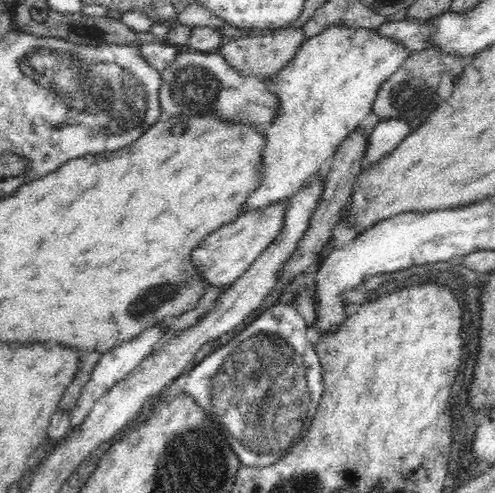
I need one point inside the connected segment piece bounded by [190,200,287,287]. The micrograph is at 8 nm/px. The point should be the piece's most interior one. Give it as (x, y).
(222, 257)

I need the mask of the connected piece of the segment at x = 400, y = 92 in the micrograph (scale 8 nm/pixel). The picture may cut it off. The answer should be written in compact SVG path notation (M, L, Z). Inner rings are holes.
M429 46L420 52L412 52L406 57L402 66L391 74L380 86L377 97L373 102L373 111L380 120L390 117L406 118L412 128L416 128L418 124L422 124L426 120L426 116L434 110L432 106L432 96L436 96L438 86L442 84L444 74L448 72L454 78L458 78L458 74L462 74L462 68L473 59L474 54L468 56L450 56L449 54L442 54L437 49L437 46ZM424 102L426 106L430 104L432 110L424 110Z

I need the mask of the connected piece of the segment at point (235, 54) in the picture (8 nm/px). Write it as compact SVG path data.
M284 26L278 31L266 35L251 35L233 39L227 44L218 47L217 51L228 61L228 64L237 70L242 76L255 76L260 80L265 80L276 74L290 59L298 52L304 44L303 27Z

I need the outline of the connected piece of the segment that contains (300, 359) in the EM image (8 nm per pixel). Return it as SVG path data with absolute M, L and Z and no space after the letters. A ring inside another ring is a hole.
M296 297L291 304L277 302L259 313L247 327L224 348L215 350L202 362L191 366L183 394L190 395L215 422L220 422L226 440L242 466L263 467L278 462L296 440L310 429L324 392L323 371L314 345L306 335L306 323L297 309Z

